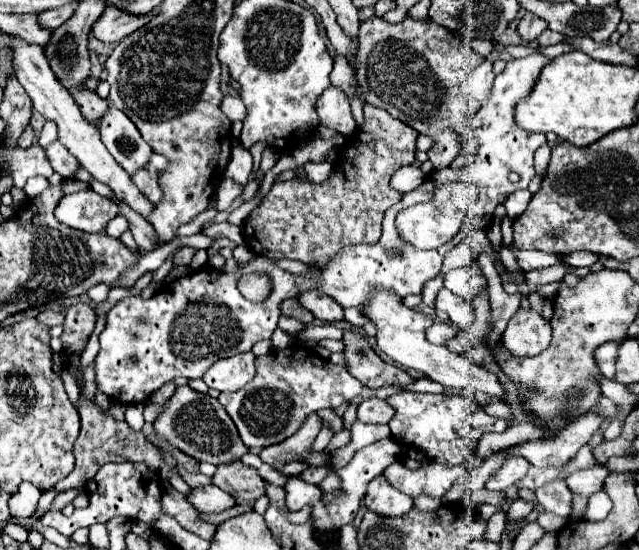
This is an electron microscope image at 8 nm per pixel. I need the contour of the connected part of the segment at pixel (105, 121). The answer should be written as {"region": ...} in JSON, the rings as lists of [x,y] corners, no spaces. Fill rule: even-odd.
{"region":[[[111,107],[109,115],[101,119],[99,131],[113,159],[129,175],[135,175],[139,169],[143,169],[153,155],[153,149],[143,141],[135,123],[115,107]]]}

